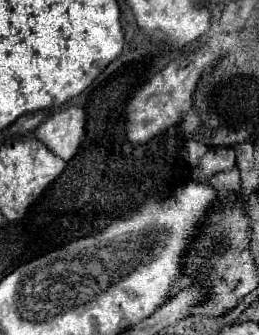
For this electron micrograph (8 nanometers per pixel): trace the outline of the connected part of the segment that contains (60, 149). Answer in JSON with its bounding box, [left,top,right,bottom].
[34,107,84,161]

